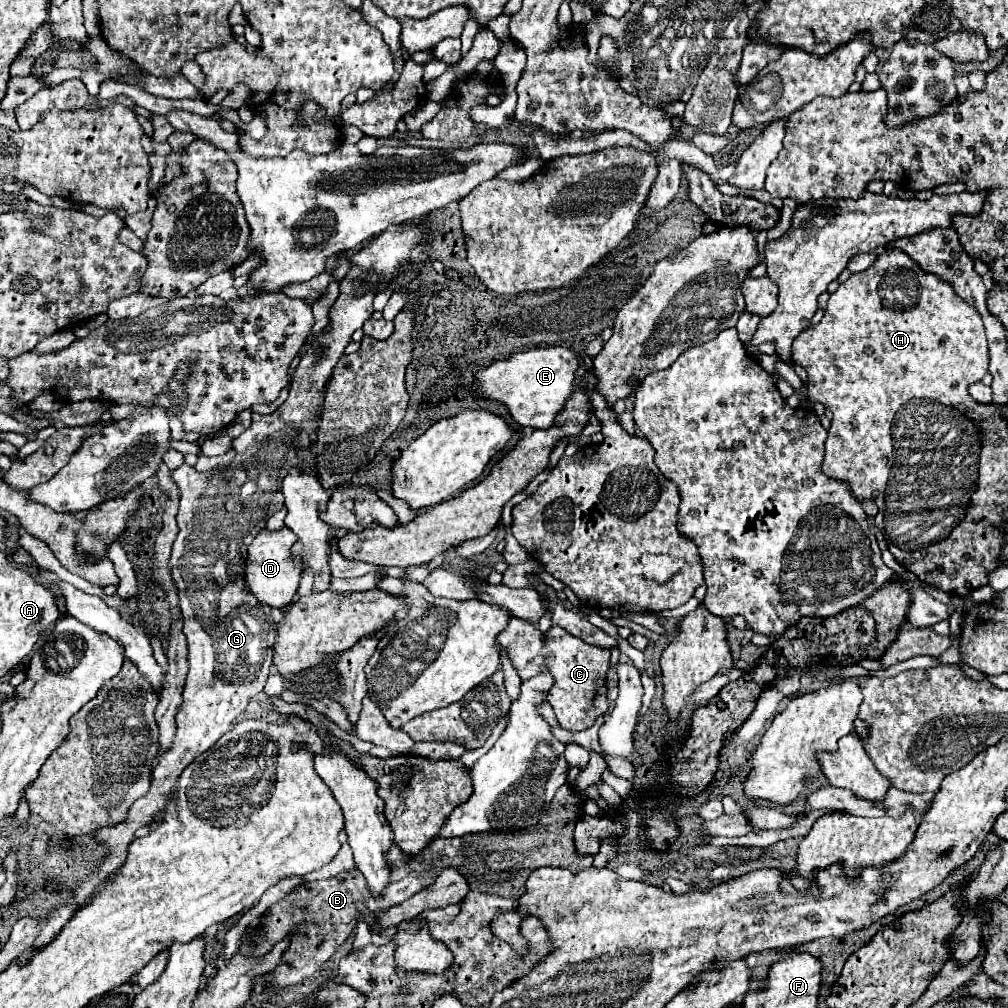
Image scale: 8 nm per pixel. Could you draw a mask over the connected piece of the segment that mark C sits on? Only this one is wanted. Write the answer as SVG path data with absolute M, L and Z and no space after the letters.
M515 616L509 620L507 628L497 636L497 646L501 654L507 654L521 680L529 680L535 674L541 674L543 670L551 672L555 684L547 694L547 702L553 706L561 728L571 732L587 730L595 724L599 716L607 712L609 700L605 674L609 670L611 656L607 648L587 644L581 638L569 634L567 630L561 630L561 626L551 626L547 632L541 632L533 622Z

